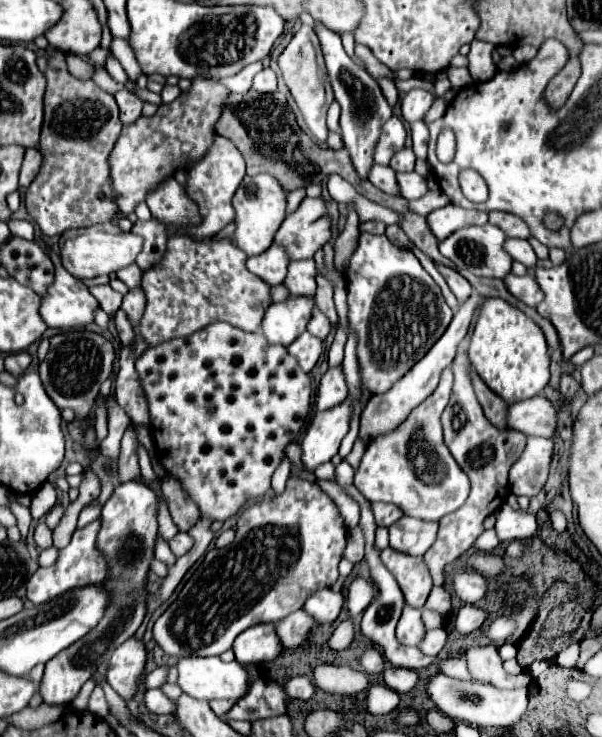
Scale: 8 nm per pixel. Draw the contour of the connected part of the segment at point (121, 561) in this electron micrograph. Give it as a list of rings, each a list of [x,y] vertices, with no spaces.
[[[122,483],[104,503],[100,519],[102,533],[98,535],[98,547],[104,549],[106,557],[110,557],[110,565],[114,565],[114,573],[110,573],[110,581],[106,581],[106,585],[114,589],[114,605],[110,605],[106,617],[92,633],[88,633],[86,637],[82,637],[82,641],[76,641],[70,649],[64,649],[62,653],[58,653],[58,657],[52,657],[46,663],[46,671],[40,681],[40,695],[48,705],[62,707],[72,703],[82,685],[96,671],[96,665],[104,663],[108,653],[112,653],[118,645],[122,645],[136,633],[146,613],[148,599],[144,597],[142,587],[146,583],[148,565],[154,555],[154,539],[158,535],[158,497],[142,483]]]

